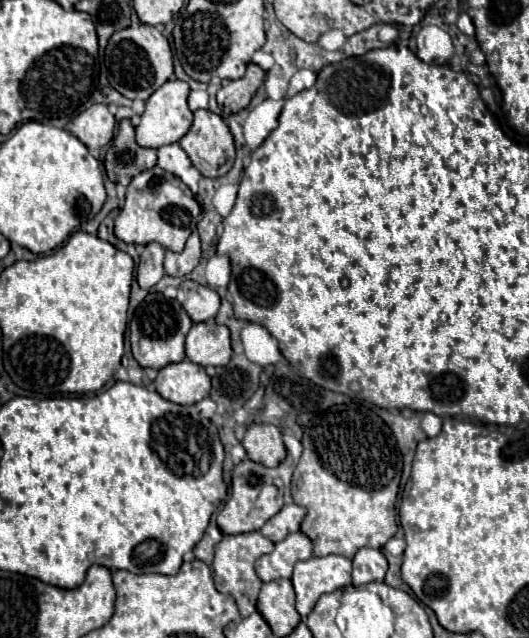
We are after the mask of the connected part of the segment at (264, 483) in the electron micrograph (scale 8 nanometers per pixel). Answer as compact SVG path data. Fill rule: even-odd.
M245 458L233 468L233 480L231 480L231 498L227 500L225 508L217 516L217 526L223 534L243 534L259 530L269 518L273 518L283 508L283 494L273 484L277 478L277 472L271 468L265 468L261 464L251 462Z

